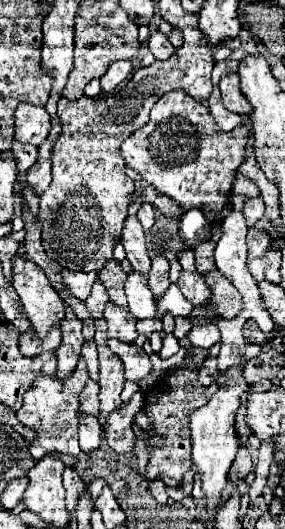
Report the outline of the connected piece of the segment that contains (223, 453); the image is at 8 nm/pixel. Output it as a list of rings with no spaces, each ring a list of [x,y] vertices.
[[[240,358],[236,364],[232,364],[226,372],[222,372],[222,376],[226,378],[224,386],[218,384],[216,394],[208,400],[208,404],[204,404],[202,408],[194,410],[190,414],[190,428],[192,428],[192,460],[194,460],[194,470],[198,474],[202,474],[202,490],[206,492],[206,510],[208,512],[216,512],[218,504],[220,504],[220,492],[228,482],[228,470],[238,454],[238,432],[234,426],[234,418],[236,418],[236,410],[240,406],[240,394],[246,392],[248,382],[242,374],[244,366],[246,366],[246,358]]]

